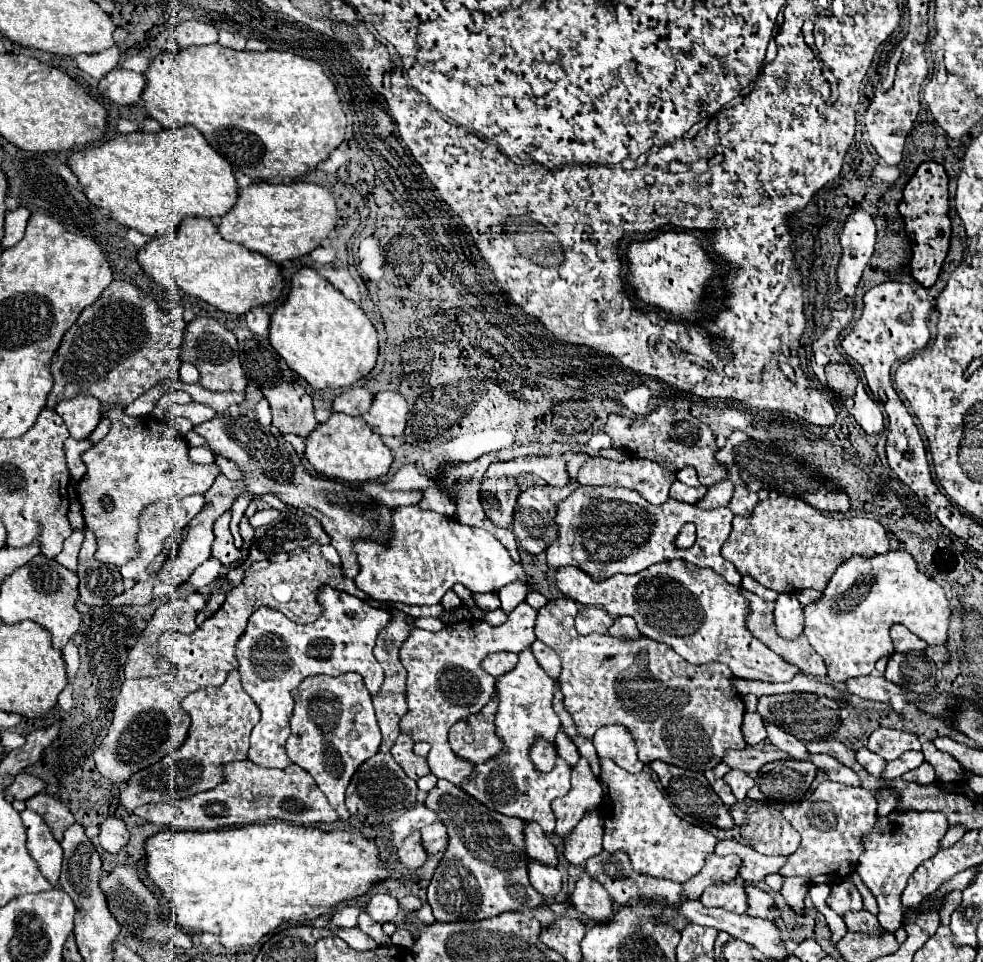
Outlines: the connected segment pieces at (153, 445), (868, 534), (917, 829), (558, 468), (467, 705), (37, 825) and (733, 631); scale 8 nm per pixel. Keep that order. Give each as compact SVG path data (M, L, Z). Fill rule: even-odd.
M117 404L103 412L103 416L111 420L111 430L101 442L83 452L81 460L87 472L77 484L85 526L97 536L95 558L115 566L137 558L139 518L149 504L173 496L205 494L221 474L217 464L195 464L189 460L189 446L171 420L127 416L123 410L125 406Z
M777 496L761 500L747 518L735 516L733 530L721 554L745 576L755 578L769 590L791 594L813 588L823 592L841 562L853 554L871 556L889 550L887 530L869 518L835 518L809 506L801 498Z
M891 812L889 816L875 822L873 830L863 836L863 854L859 856L857 874L861 882L871 890L879 904L879 924L883 930L893 934L901 928L901 892L907 886L909 876L915 868L939 852L941 840L949 830L949 820L941 812Z
M527 456L491 464L485 478L533 474L543 478L551 486L567 486L569 474L565 470L567 470L567 460L563 456Z
M521 602L509 616L505 624L499 626L491 626L485 620L473 620L473 618L465 618L453 624L443 626L443 630L439 632L427 632L427 630L415 630L409 640L403 644L401 648L401 662L407 668L407 714L401 718L401 730L409 732L413 736L415 742L429 742L431 744L431 752L427 756L431 774L435 774L437 778L449 780L451 784L459 786L461 780L465 780L465 776L469 776L469 772L473 772L473 764L465 764L465 760L457 760L457 756L453 756L449 742L447 742L447 732L449 728L471 714L477 714L495 694L495 678L489 676L483 668L481 662L485 656L493 654L493 652L501 652L501 650L509 650L509 652L521 652L525 650L525 646L529 646L531 642L535 642L535 626L537 620L537 610L529 608L529 604Z
M23 810L21 818L27 828L29 854L35 858L45 878L51 880L55 886L59 886L59 872L61 872L61 860L63 860L61 844L53 838L49 826L37 812Z
M683 560L661 562L657 566L647 568L645 572L633 576L613 576L613 580L605 580L601 584L593 584L589 576L585 576L579 568L567 566L559 568L557 572L547 572L547 578L567 596L585 606L599 606L607 610L611 616L631 616L635 618L639 632L671 646L679 656L683 656L691 664L705 664L705 662L723 662L731 668L737 678L743 680L763 680L763 682L789 682L793 676L799 674L797 666L787 664L779 654L771 652L761 640L757 640L747 624L747 600L741 596L737 586L725 582L719 574L707 568L697 568Z

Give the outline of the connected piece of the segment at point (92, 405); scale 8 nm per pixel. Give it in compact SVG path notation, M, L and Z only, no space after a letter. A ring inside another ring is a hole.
M75 396L61 400L55 406L55 412L65 420L73 438L83 440L95 430L101 420L101 402L93 396Z

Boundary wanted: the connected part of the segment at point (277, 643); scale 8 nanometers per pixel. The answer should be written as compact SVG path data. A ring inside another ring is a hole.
M323 588L321 606L321 618L307 626L287 620L277 610L259 608L249 618L247 630L237 642L235 652L243 680L241 684L261 710L261 722L251 732L251 748L247 754L253 764L265 768L285 768L291 764L285 752L285 742L291 734L289 718L295 704L291 692L301 684L301 680L315 674L339 676L345 672L359 672L365 680L367 690L371 694L377 694L377 688L385 678L383 668L373 656L373 648L377 634L381 632L381 628L385 628L385 624L389 624L391 614L333 588ZM351 612L355 612L355 616L349 616Z

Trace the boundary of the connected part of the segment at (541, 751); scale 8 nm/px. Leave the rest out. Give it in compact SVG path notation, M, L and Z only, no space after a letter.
M539 740L531 752L531 760L539 772L549 772L555 764L555 756L557 750L553 748L553 744L545 744L545 740Z

